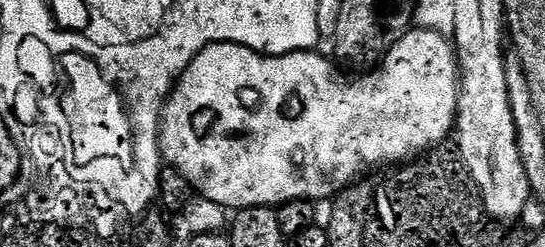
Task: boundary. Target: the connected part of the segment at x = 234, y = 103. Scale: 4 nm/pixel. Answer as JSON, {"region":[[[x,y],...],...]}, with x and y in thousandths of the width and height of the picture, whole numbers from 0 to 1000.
{"region":[[[761,109],[743,138],[732,142],[730,162],[714,182],[712,206],[701,235],[699,259],[684,283],[673,287],[659,324],[642,328],[618,255],[582,227],[583,211],[554,206],[532,211],[519,227],[492,227],[464,194],[450,194],[442,170],[387,170],[367,202],[330,296],[317,344],[310,389],[303,393],[294,490],[297,522],[290,534],[290,599],[297,611],[303,660],[310,676],[330,688],[338,721],[345,721],[350,765],[361,789],[385,806],[413,850],[442,850],[448,842],[492,842],[534,826],[539,810],[604,814],[607,802],[644,757],[659,725],[657,713],[670,680],[694,680],[699,664],[730,672],[739,656],[758,652],[776,623],[802,603],[804,583],[818,547],[831,538],[840,478],[840,235],[837,198],[824,158],[807,130],[787,113]]]}

